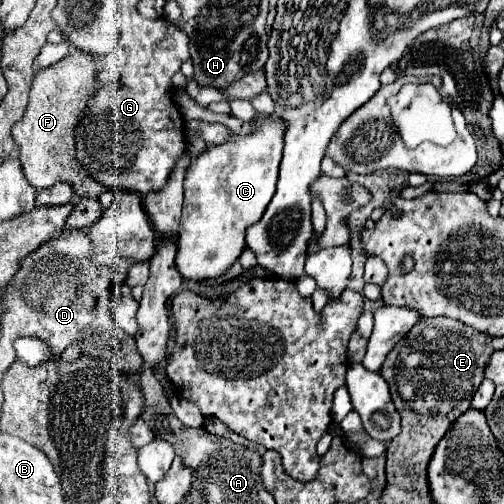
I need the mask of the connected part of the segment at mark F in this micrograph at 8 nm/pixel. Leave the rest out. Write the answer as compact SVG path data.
M71 50L63 60L39 70L33 78L29 104L21 122L13 126L13 138L21 148L19 160L23 164L23 174L27 182L37 190L51 188L57 182L69 184L77 196L87 198L99 198L99 194L105 190L91 176L87 176L87 172L79 164L75 164L73 136L69 136L69 128L73 128L73 124L77 122L77 112L81 112L81 104L85 104L89 92L93 92L95 72L97 70L91 56Z

